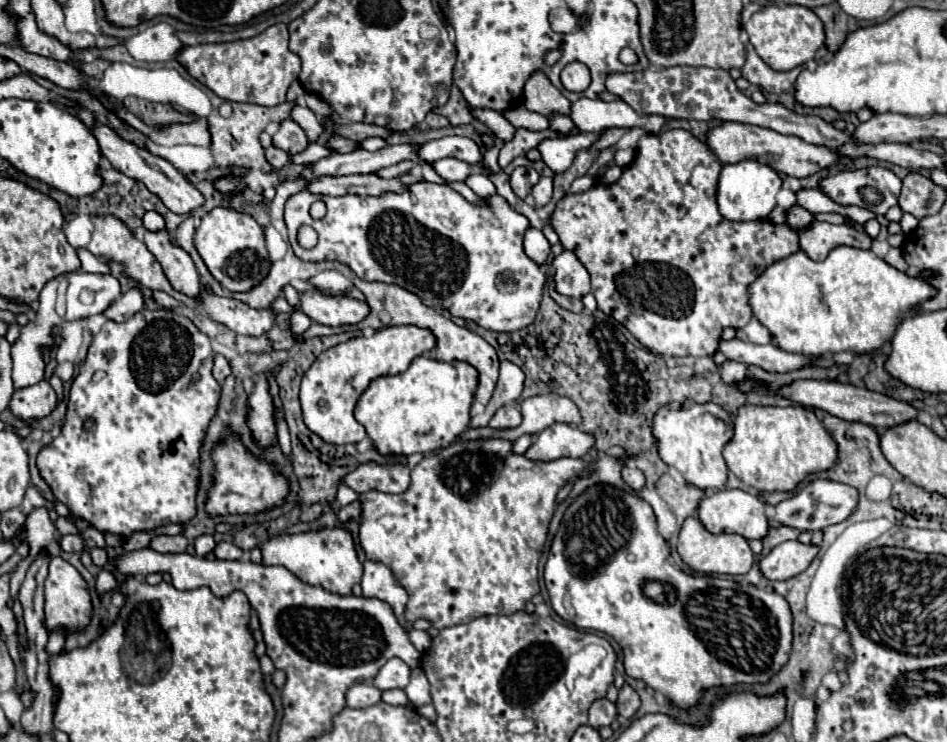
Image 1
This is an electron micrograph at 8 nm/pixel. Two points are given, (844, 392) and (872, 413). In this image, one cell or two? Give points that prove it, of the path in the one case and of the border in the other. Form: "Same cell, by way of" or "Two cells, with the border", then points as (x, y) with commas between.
Same cell, by way of (857, 400)

